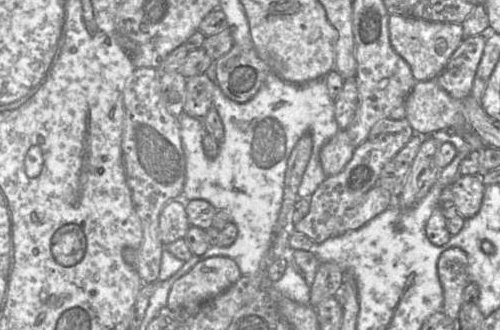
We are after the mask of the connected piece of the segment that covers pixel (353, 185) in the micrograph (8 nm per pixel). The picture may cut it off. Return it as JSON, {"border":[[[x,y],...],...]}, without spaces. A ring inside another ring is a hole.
{"border":[[[406,118],[378,121],[366,139],[354,150],[351,160],[333,176],[327,176],[309,199],[309,212],[293,226],[293,232],[300,232],[319,244],[334,235],[334,229],[345,211],[357,205],[374,186],[387,162],[401,150],[413,136],[414,131]]]}

